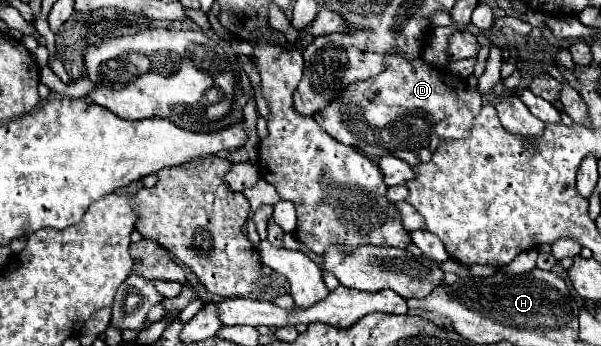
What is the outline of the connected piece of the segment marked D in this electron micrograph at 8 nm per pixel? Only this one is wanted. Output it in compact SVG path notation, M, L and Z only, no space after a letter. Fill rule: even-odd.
M401 56L389 58L389 68L373 80L357 82L349 92L319 112L315 122L341 144L353 146L367 156L397 156L411 166L429 162L443 140L467 138L473 118L481 110L481 96L469 90L463 80L435 70L421 58L407 62Z

